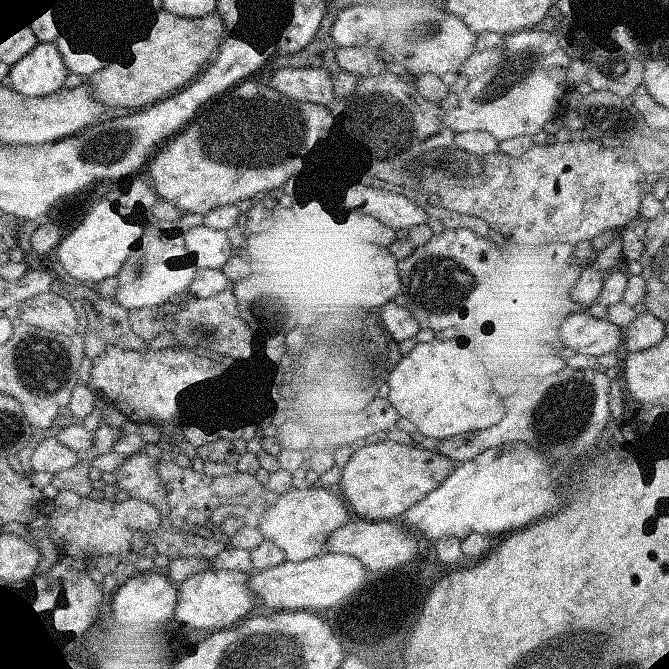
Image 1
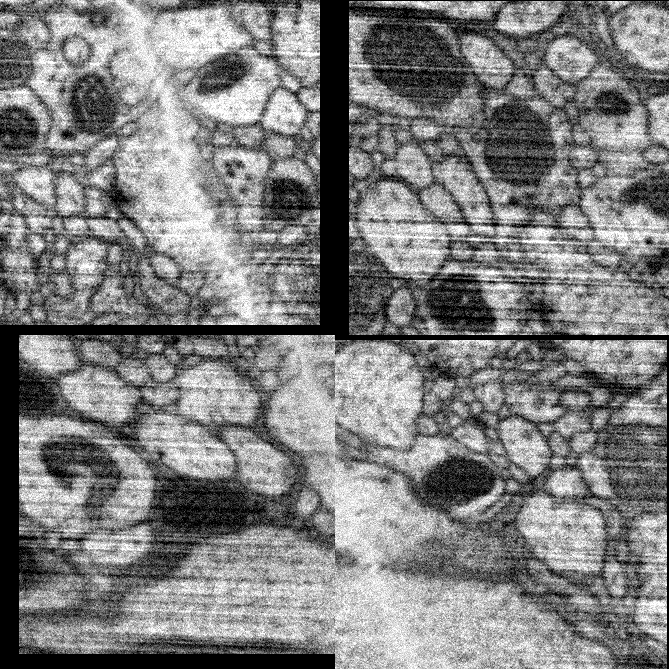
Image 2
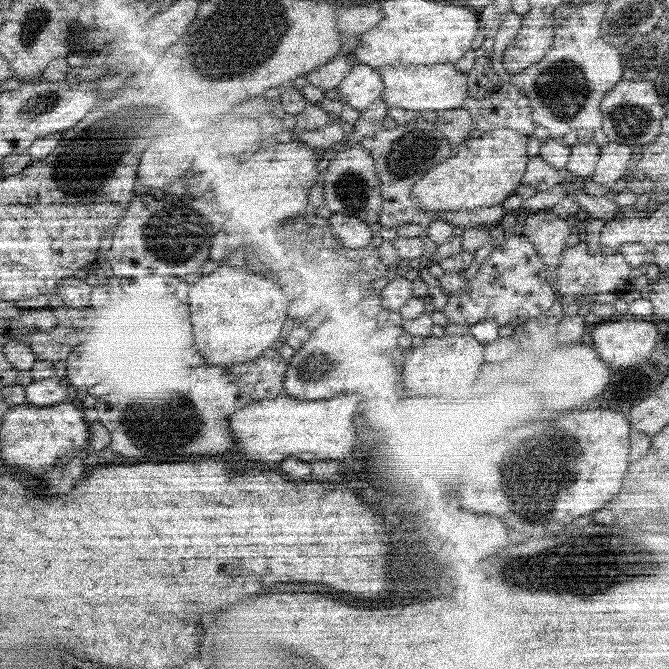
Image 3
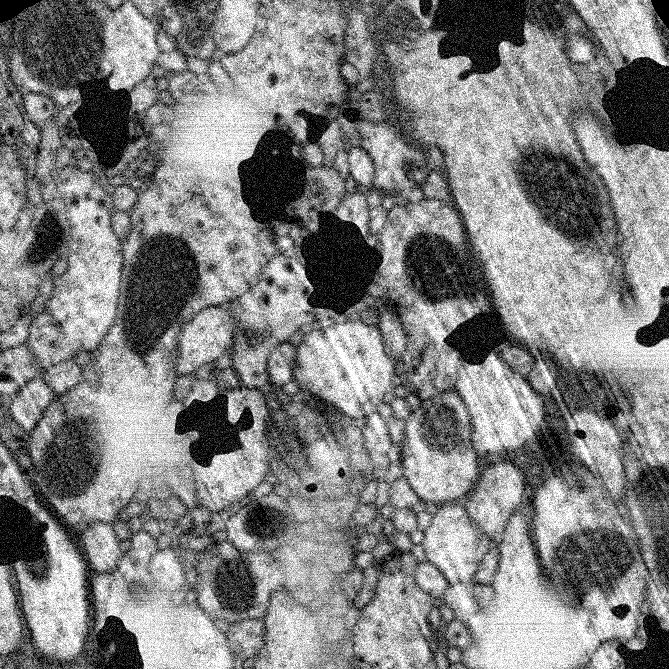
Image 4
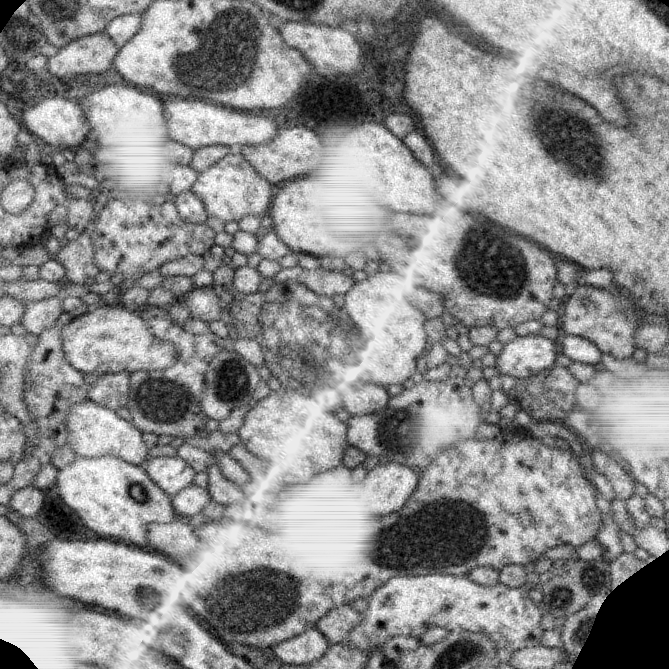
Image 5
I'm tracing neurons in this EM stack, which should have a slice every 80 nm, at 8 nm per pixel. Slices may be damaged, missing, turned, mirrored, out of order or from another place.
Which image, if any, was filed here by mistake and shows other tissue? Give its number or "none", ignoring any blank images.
none

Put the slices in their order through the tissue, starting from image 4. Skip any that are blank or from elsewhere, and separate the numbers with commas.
4, 5, 3, 1, 2

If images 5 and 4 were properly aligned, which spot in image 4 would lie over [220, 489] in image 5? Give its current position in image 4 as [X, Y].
[157, 516]

